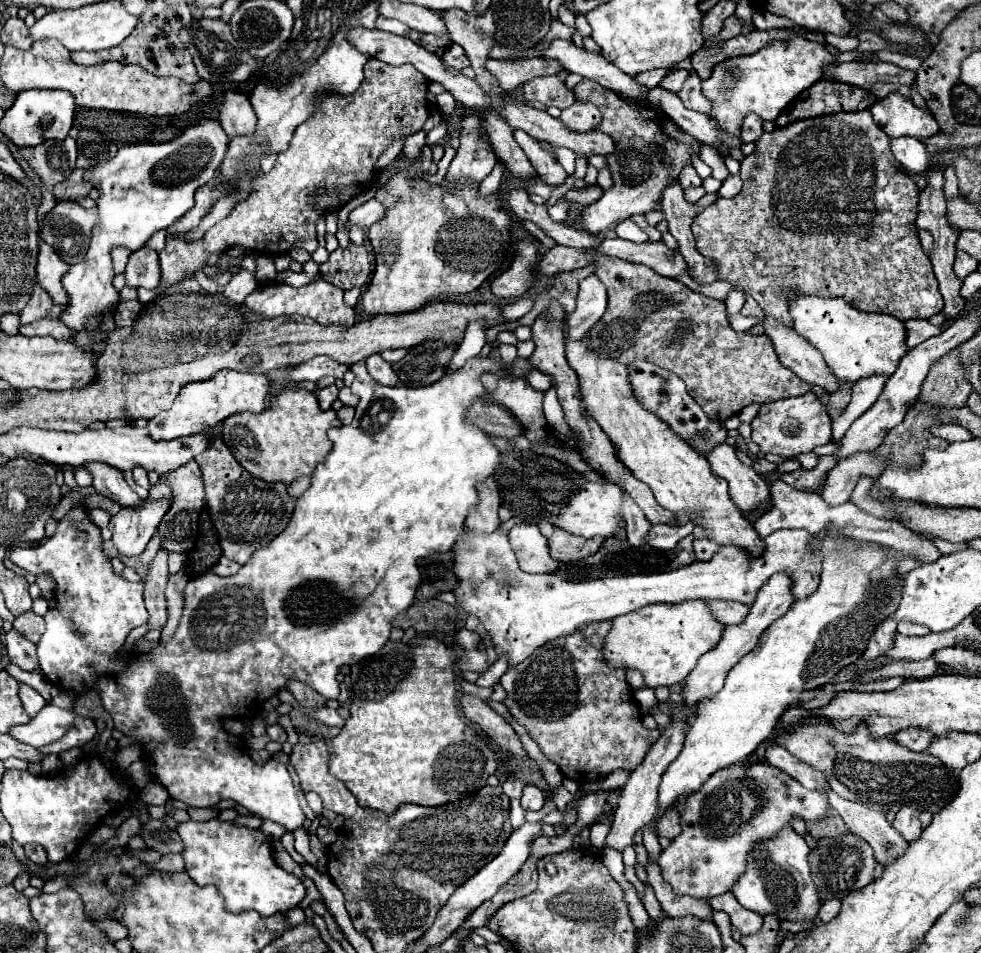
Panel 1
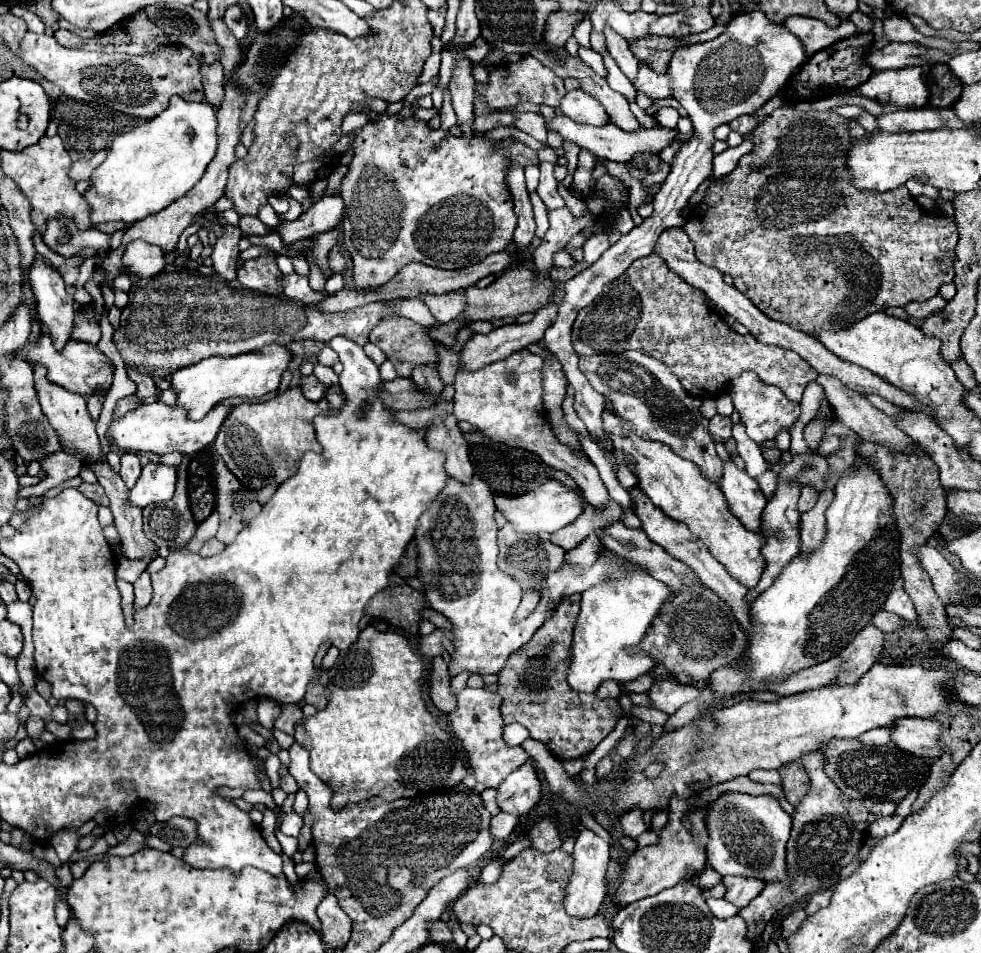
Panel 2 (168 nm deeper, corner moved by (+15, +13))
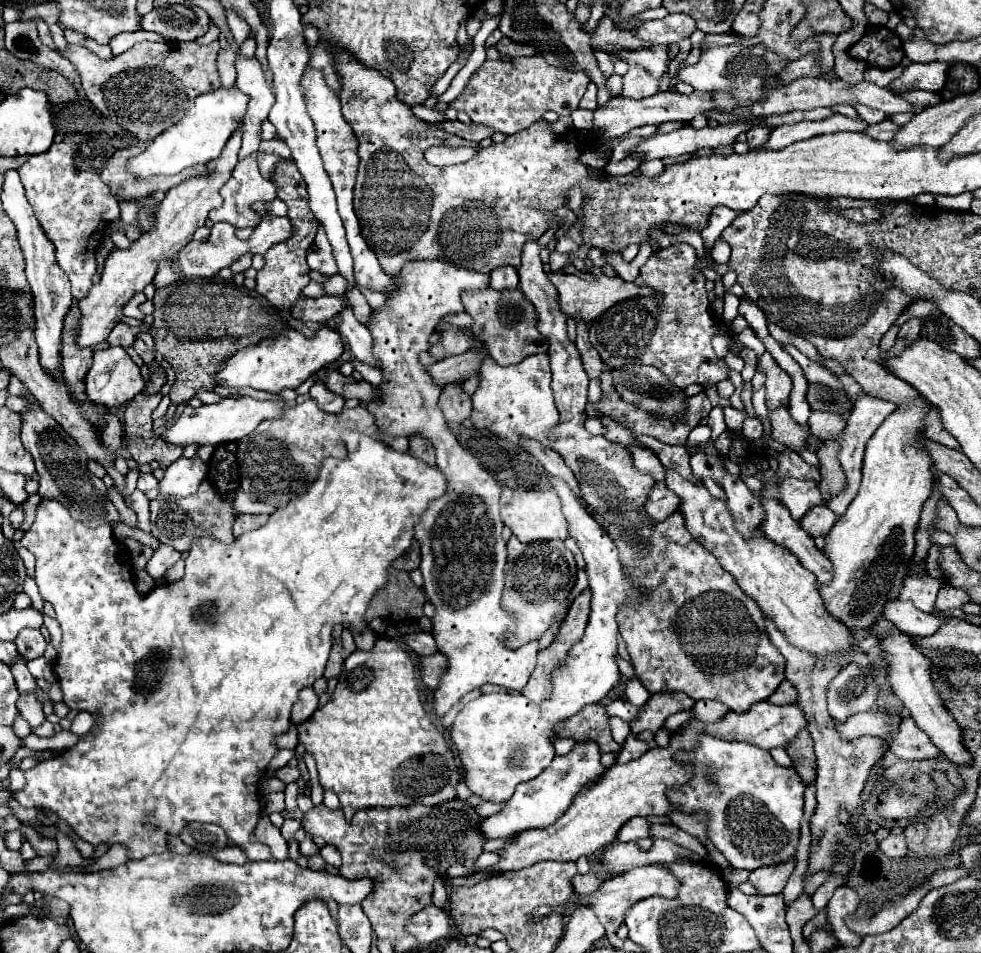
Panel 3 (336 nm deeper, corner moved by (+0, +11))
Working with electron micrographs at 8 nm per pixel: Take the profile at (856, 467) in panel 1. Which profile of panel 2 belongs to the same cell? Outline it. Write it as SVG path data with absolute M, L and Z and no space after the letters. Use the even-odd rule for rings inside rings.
M812 485L802 487L802 495L800 495L800 501L798 501L800 511L804 513L804 511L812 509L812 507L816 505L816 501L818 501L818 495L820 495L820 491L818 491L818 489L814 489Z

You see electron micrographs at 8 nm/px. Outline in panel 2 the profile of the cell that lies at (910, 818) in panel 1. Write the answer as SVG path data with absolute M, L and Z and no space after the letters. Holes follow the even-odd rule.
M882 815L878 817L874 823L870 823L868 827L868 833L874 837L874 839L882 839L894 831L898 831L898 827L902 825L904 817L898 817L898 815Z

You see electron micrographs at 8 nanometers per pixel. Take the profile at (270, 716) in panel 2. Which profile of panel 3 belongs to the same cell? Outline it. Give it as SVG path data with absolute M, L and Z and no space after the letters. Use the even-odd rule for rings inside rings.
M311 687L311 689L303 689L303 693L299 693L299 701L293 705L291 721L293 721L295 725L307 721L307 719L313 715L313 711L319 707L317 701L319 701L319 699L317 699L313 687Z

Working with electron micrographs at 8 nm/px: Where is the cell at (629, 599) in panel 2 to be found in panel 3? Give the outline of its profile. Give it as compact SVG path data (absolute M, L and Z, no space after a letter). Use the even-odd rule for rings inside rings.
M547 475L547 479L561 499L563 515L569 523L569 537L577 541L583 553L589 587L593 587L593 607L585 637L569 649L565 661L559 663L559 667L551 675L553 691L549 699L545 699L541 705L535 705L519 693L487 693L479 699L469 701L457 715L451 735L465 769L465 785L473 795L479 795L483 801L493 803L509 801L519 783L535 779L553 761L555 747L551 743L551 737L553 727L559 721L573 717L589 703L599 703L619 683L621 673L615 663L619 629L615 615L623 603L627 603L629 599L639 599L639 593L633 591L629 579L621 569L615 543L607 537L607 533L603 533L599 523L583 509L583 505L579 505L579 499L575 497L575 493L571 493L571 489L567 489L565 481L559 481L551 475Z

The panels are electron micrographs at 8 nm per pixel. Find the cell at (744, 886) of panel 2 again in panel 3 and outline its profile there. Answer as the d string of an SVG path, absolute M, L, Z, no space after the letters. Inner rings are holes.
M795 859L785 861L783 865L765 865L763 869L755 869L749 875L749 883L753 883L759 889L759 895L775 895L781 893L789 875L793 873Z

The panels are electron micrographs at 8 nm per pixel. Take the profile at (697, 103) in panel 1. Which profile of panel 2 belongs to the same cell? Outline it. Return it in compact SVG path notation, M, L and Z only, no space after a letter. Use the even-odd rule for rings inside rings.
M640 65L634 87L644 91L652 99L668 99L668 97L672 97L672 77L668 73L656 73L646 65Z

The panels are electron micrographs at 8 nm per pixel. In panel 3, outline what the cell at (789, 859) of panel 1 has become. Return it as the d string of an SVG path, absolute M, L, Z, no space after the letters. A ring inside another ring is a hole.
M699 737L699 745L691 749L691 753L679 753L679 761L683 761L683 765L693 765L695 773L685 785L671 787L667 799L677 811L689 815L701 811L707 815L709 839L735 869L753 871L763 865L787 861L795 855L799 843L799 821L803 817L803 793L807 785L803 785L793 767L777 765L769 751L763 751L757 745L721 741L715 737Z

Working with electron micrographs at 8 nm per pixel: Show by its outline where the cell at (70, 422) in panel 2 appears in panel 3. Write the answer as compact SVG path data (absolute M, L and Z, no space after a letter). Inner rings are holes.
M7 171L5 173L5 185L3 185L3 209L15 223L19 231L19 243L27 261L27 281L31 285L33 297L35 297L35 317L37 317L37 327L35 327L35 337L39 345L39 355L41 355L41 365L47 369L49 375L53 375L59 383L61 379L61 359L59 359L59 347L61 347L61 331L63 331L63 317L67 315L67 309L73 305L73 295L71 295L71 283L67 275L59 269L55 261L55 249L51 241L45 237L41 231L39 223L35 221L35 215L31 211L31 205L25 199L25 189L21 185L19 173L17 171Z

